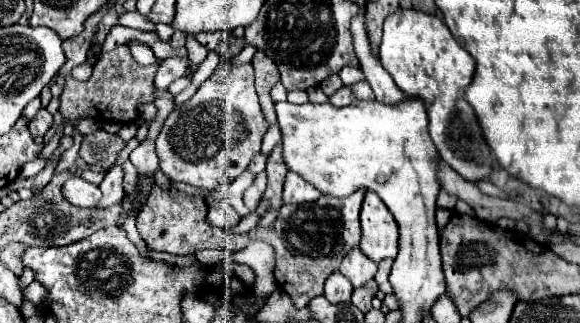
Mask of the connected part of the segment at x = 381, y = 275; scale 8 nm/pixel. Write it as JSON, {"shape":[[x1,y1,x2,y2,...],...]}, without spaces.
{"shape":[[382,259,380,263,378,263,378,273,376,273,376,283,380,285,380,283,384,283,384,281,388,281,388,275,390,275,390,267,392,267,392,263,394,263,394,259]]}

